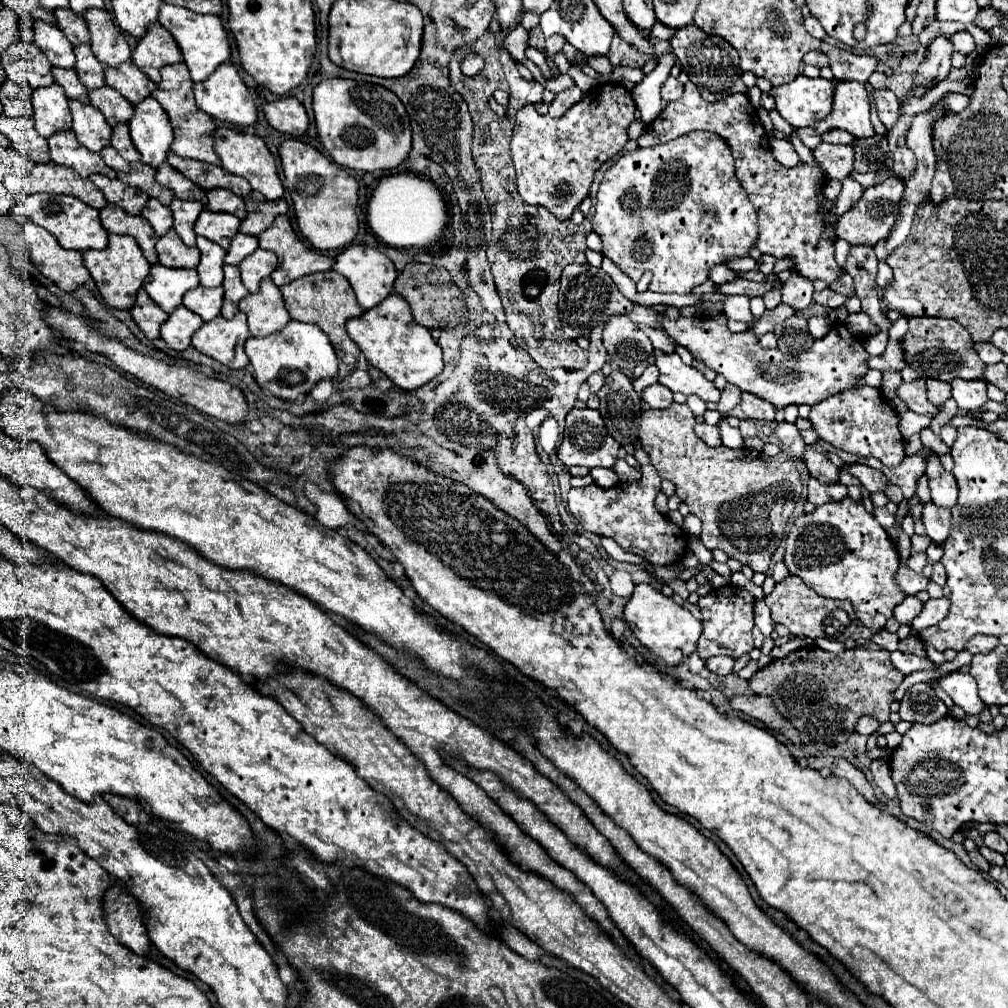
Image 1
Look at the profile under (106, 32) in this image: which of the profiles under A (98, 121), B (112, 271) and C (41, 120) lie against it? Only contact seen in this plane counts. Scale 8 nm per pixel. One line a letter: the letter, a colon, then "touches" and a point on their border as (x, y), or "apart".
A: apart
B: apart
C: apart

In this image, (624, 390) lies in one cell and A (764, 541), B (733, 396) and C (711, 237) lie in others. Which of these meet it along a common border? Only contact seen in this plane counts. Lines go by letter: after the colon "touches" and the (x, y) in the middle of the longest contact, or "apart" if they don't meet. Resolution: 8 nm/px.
A: touches (638, 424)
B: apart
C: apart

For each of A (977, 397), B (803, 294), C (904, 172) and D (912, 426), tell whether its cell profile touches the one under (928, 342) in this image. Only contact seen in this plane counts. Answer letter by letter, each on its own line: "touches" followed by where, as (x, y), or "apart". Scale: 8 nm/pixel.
A: touches (966, 379)
B: apart
C: apart
D: apart

